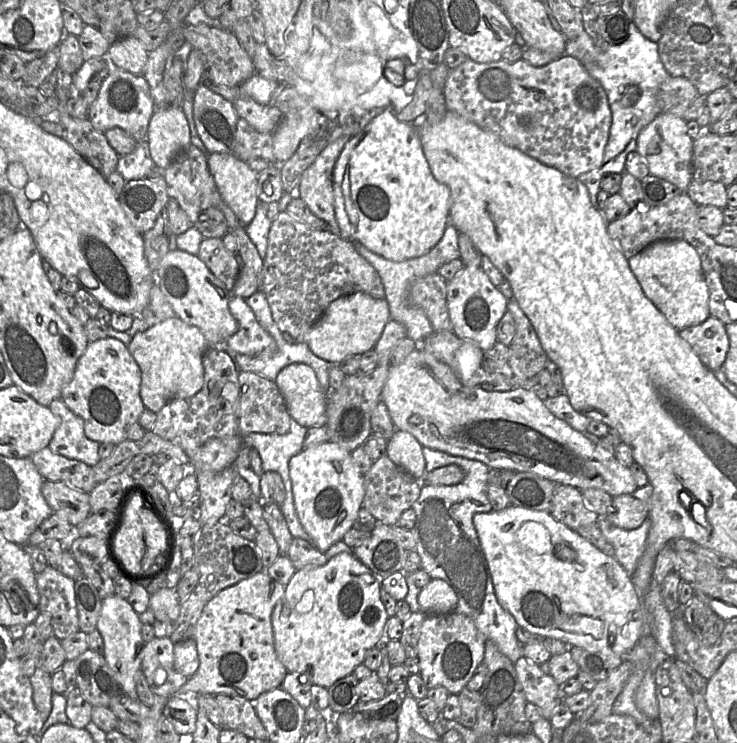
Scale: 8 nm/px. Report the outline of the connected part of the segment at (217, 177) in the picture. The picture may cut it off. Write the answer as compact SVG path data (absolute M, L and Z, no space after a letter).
M208 153L209 171L223 201L243 226L255 217L259 203L257 174L233 154Z

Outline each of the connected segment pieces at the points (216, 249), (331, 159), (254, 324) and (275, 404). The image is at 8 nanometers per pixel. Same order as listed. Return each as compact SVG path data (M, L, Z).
M203 238L197 256L231 291L242 265L240 259L237 259L225 248L222 238Z
M340 137L329 143L314 163L301 176L296 194L318 218L326 223L326 228L340 235L335 217L333 169L345 144L352 137Z
M232 295L229 310L238 323L237 331L225 344L235 353L271 357L278 347L274 338L257 321L245 299Z
M240 371L238 377L240 388L238 404L239 435L249 433L266 433L283 435L290 429L291 416L282 393L274 381L254 372Z

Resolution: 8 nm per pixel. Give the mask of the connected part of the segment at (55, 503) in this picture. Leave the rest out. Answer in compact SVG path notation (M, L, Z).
M45 480L42 494L54 513L72 526L80 525L92 513L89 493L80 491L63 482Z

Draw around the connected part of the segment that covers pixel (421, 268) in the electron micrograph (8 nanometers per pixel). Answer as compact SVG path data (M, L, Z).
M448 224L441 240L430 251L422 256L404 261L386 259L368 250L361 243L354 242L358 252L372 265L382 280L391 319L403 324L407 330L407 337L415 342L423 342L434 332L434 329L423 310L409 301L410 287L415 280L437 272L444 263L460 258L458 236L459 231L453 225Z

